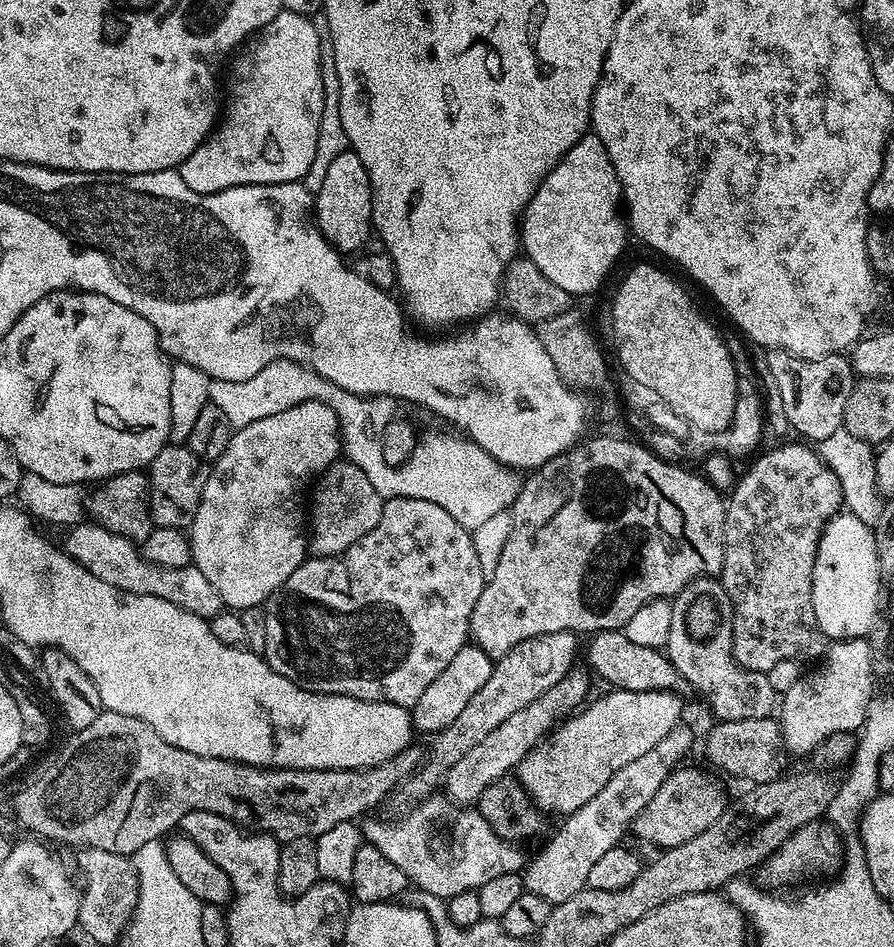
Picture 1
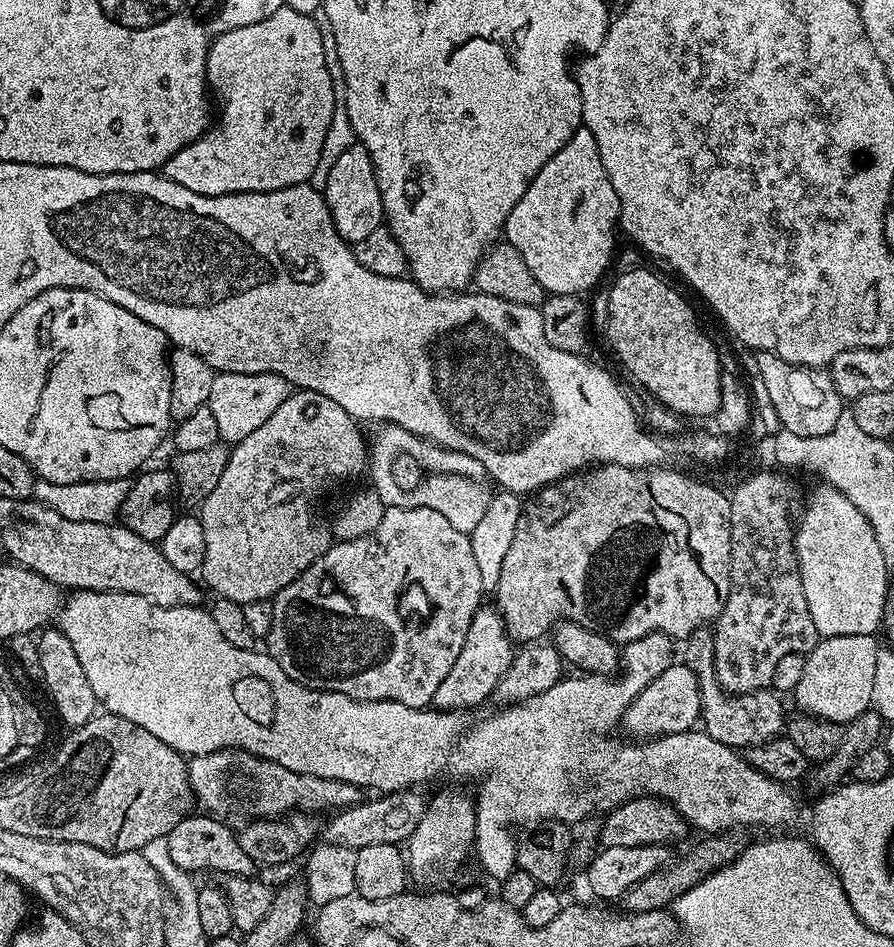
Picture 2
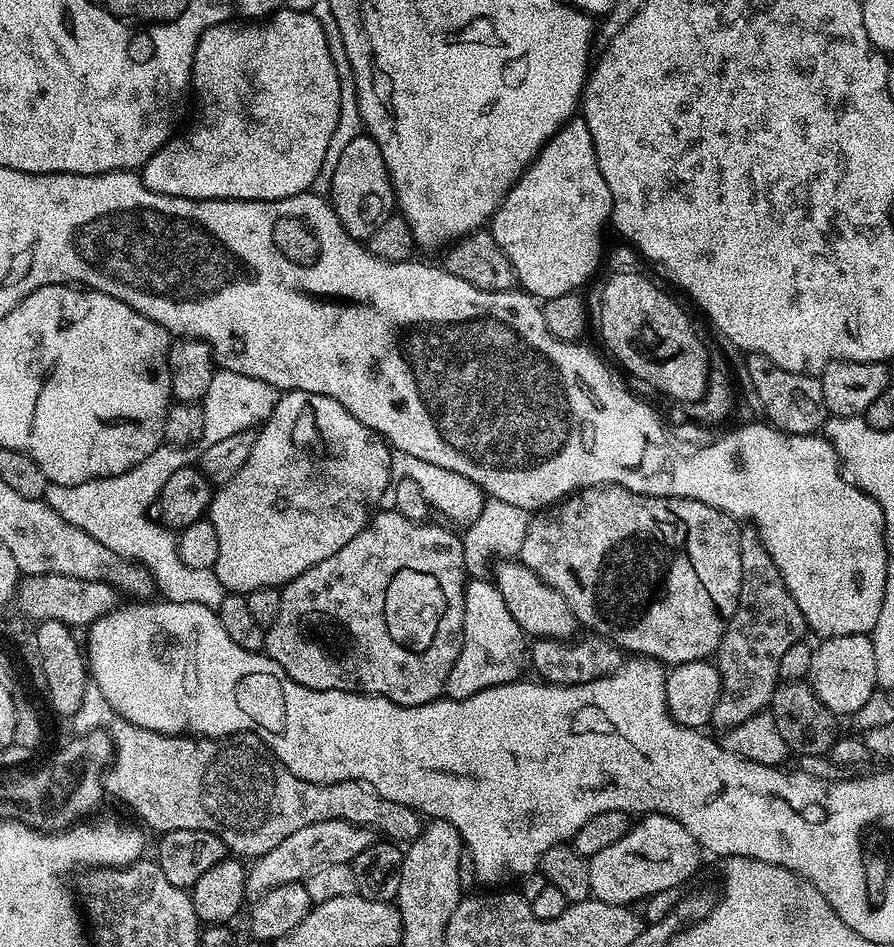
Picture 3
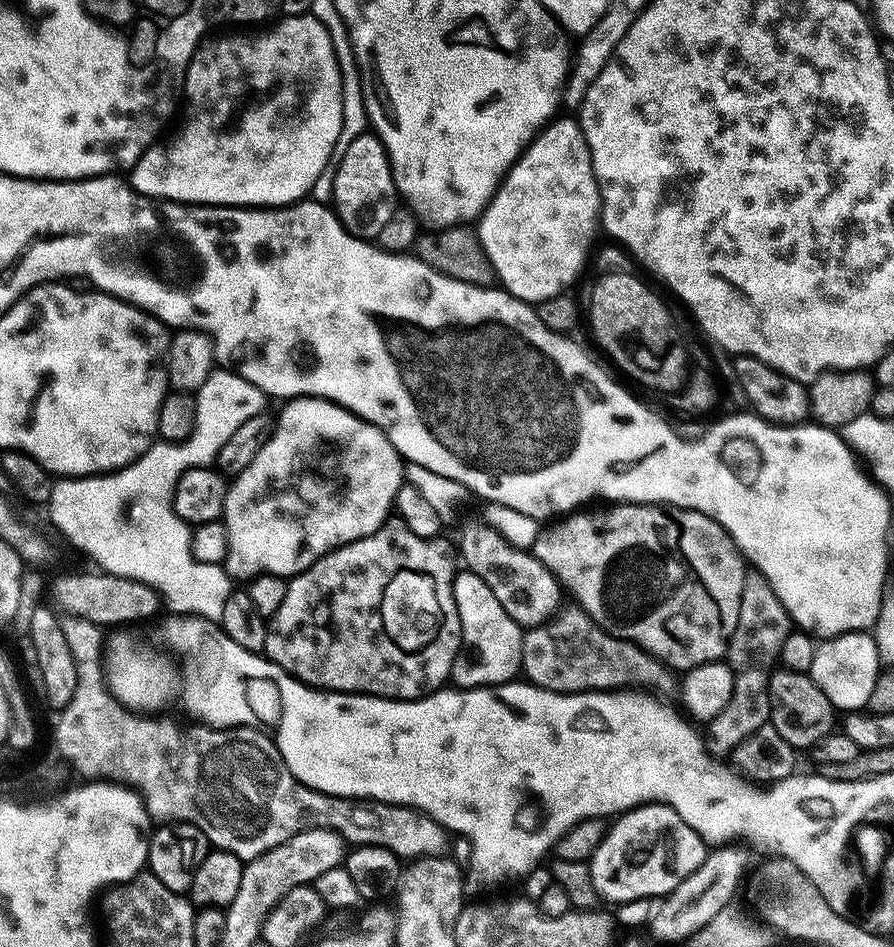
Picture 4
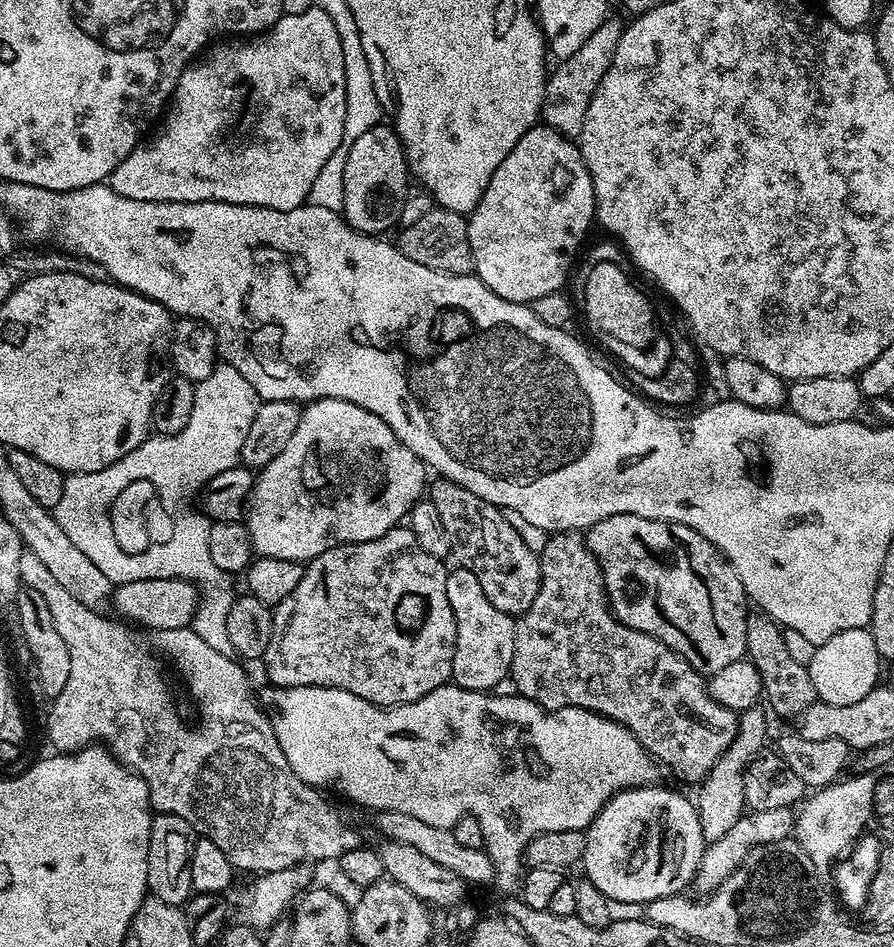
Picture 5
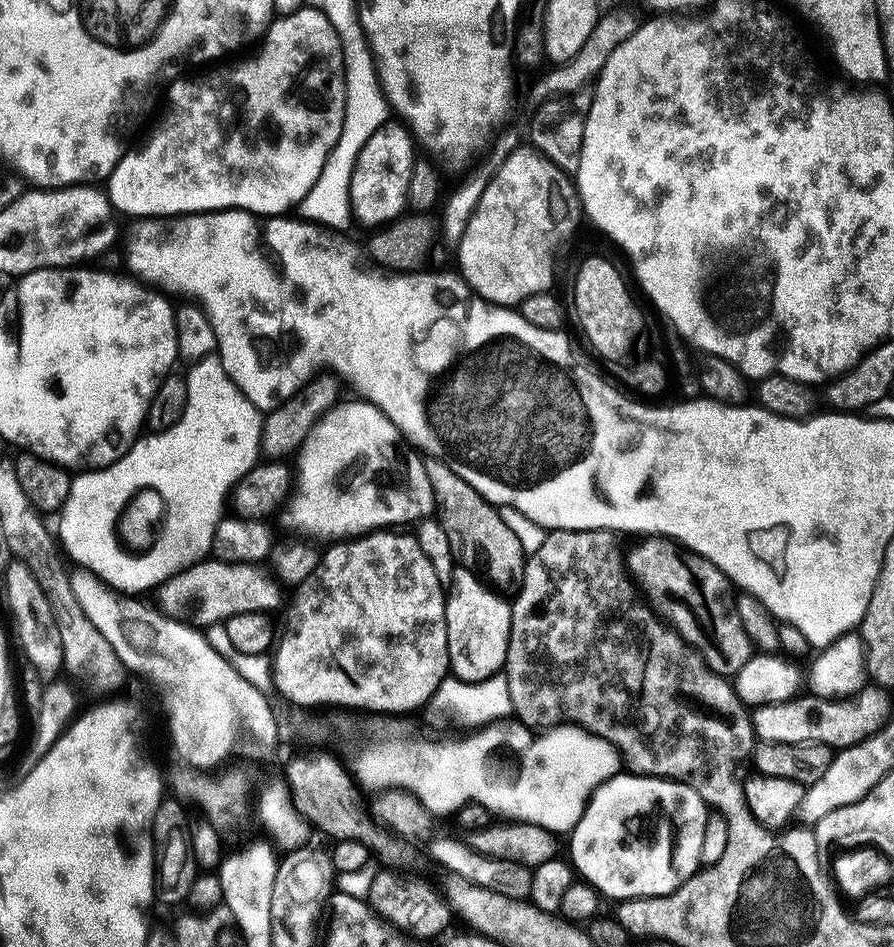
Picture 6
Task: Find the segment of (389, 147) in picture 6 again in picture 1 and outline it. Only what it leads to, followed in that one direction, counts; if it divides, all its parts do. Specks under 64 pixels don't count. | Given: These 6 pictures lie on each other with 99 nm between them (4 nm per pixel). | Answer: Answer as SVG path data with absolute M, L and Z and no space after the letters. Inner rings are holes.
M349 150L330 162L326 178L322 178L322 190L314 194L314 219L326 242L341 254L357 252L373 235L372 187L366 166L362 166L362 158L358 158L358 154Z

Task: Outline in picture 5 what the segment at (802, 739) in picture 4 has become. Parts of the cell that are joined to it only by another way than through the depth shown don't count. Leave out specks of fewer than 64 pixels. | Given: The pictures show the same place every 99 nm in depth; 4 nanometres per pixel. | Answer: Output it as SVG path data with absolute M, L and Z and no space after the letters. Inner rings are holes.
M756 610L751 613L746 622L747 655L760 675L760 687L763 699L768 699L767 707L772 707L773 717L781 716L784 720L795 721L812 704L817 703L814 682L810 682L810 674L805 664L794 662L794 658L786 651L784 628L770 616Z

